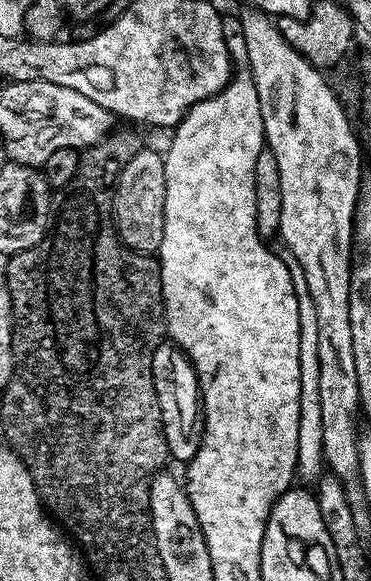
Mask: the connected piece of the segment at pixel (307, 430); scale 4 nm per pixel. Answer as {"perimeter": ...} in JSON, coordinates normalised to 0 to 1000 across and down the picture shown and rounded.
{"perimeter":[[[768,441],[776,477],[787,477],[787,491],[803,520],[809,539],[809,730],[801,740],[801,807],[795,819],[819,835],[854,830],[873,811],[871,792],[871,726],[863,695],[863,618],[854,613],[854,547],[852,532],[841,525],[841,511],[830,491],[819,484],[819,463],[798,449],[798,442]]]}

